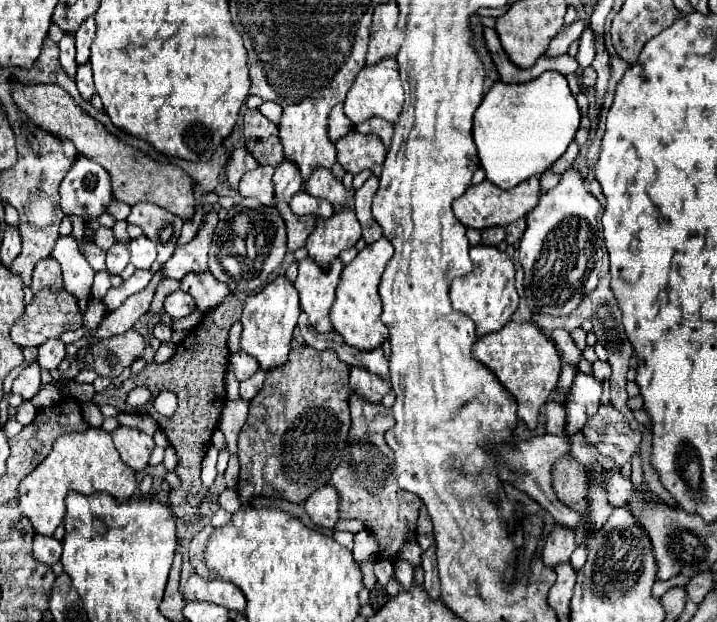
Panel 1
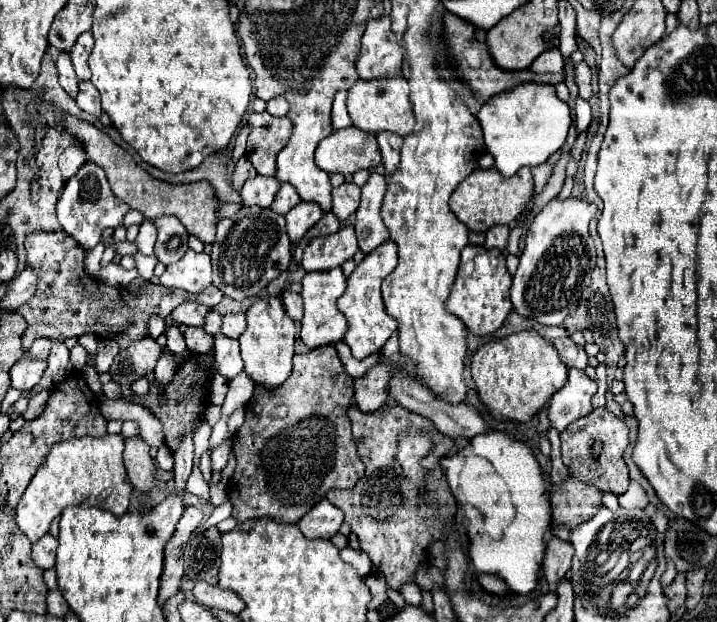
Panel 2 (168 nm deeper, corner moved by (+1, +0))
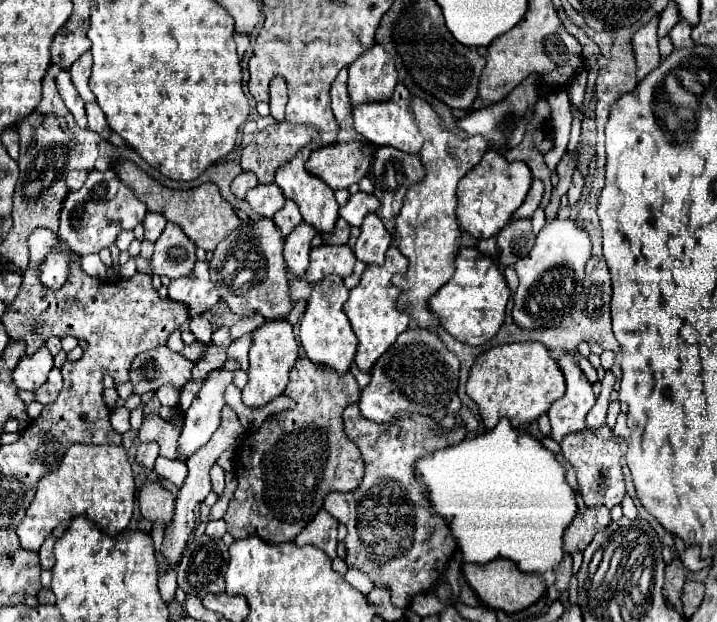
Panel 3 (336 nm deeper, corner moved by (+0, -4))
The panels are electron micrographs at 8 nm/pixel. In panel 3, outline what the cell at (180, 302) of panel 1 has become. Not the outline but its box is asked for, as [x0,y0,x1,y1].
[190,314,212,344]

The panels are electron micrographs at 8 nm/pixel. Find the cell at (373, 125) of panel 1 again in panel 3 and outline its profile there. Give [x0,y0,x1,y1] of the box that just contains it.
[374,148,424,232]

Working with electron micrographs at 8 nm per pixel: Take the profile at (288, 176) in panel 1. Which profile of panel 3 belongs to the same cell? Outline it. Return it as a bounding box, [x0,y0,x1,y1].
[272,200,302,236]

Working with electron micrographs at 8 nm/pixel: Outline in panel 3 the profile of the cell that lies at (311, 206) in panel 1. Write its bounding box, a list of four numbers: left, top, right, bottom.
[284,222,316,278]

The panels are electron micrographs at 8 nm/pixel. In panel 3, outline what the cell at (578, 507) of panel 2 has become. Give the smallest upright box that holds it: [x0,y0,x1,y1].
[564,508,610,554]

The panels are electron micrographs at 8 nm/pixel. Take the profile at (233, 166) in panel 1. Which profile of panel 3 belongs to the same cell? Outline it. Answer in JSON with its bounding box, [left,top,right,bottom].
[232,172,258,198]

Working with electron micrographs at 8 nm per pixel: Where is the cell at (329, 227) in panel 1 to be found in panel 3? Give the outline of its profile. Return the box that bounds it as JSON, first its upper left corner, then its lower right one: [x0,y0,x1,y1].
[306,244,356,284]

